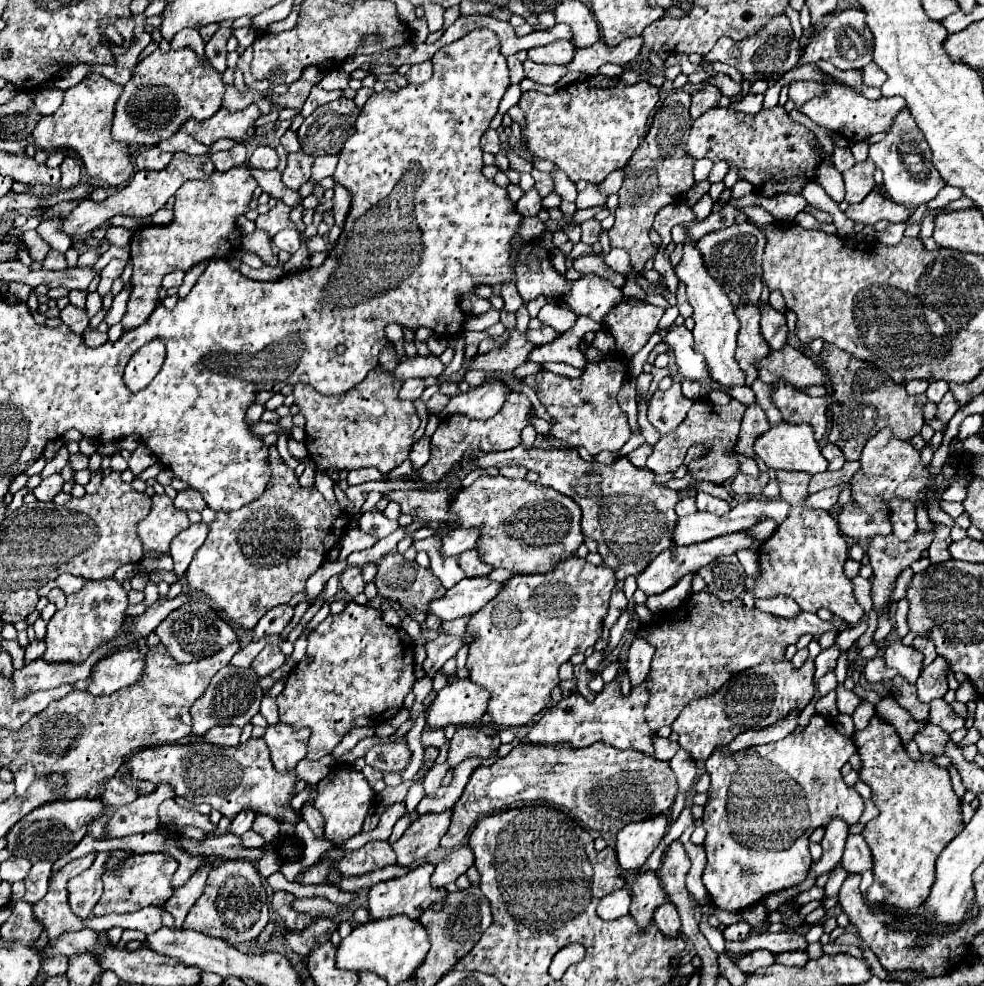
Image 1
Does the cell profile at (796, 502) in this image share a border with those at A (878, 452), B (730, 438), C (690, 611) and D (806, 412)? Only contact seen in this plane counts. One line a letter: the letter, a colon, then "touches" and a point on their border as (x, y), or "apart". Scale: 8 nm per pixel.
A: touches (839, 530)
B: apart
C: touches (842, 620)
D: apart

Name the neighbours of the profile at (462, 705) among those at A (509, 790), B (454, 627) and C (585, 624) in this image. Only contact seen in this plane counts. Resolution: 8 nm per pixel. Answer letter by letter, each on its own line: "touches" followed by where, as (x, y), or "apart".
A: apart
B: apart
C: touches (484, 688)

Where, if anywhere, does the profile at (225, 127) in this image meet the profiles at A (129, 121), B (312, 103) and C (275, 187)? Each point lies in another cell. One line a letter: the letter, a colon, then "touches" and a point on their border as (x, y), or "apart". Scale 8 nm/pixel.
A: touches (200, 121)
B: apart
C: apart

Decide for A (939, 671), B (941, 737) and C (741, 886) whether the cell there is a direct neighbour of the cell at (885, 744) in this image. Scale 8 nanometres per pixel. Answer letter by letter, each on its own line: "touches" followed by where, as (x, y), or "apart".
A: apart
B: touches (928, 752)
C: touches (854, 745)

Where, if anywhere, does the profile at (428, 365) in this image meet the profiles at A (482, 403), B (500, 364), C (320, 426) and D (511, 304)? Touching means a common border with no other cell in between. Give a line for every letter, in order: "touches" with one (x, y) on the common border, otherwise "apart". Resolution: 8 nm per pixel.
A: apart
B: apart
C: touches (396, 377)
D: apart

